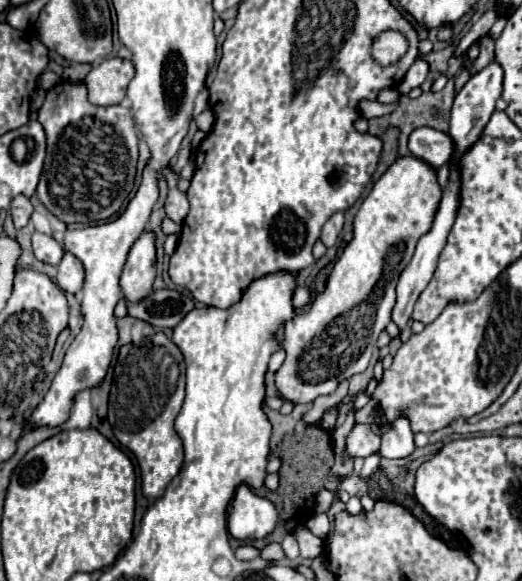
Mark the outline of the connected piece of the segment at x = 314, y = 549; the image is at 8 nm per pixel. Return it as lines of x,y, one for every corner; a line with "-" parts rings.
298,529
296,533
298,545
300,545
300,557
304,559
316,559
324,551
324,539
312,535
308,529

